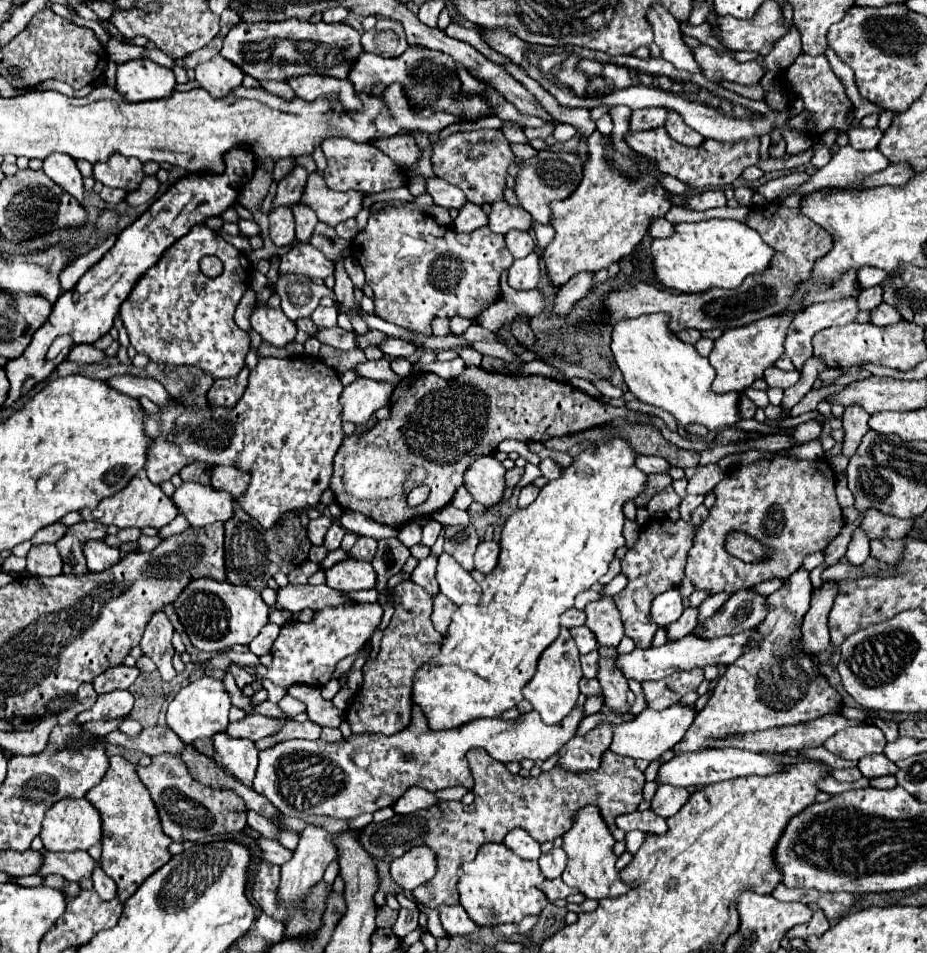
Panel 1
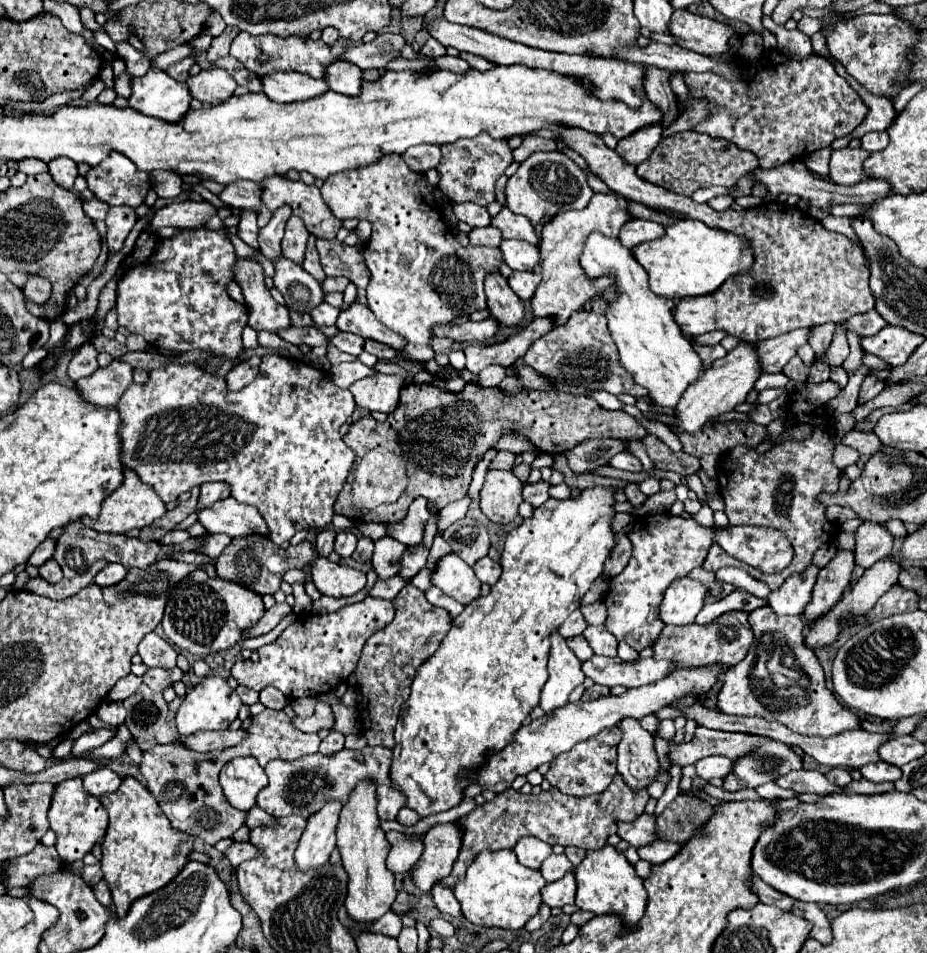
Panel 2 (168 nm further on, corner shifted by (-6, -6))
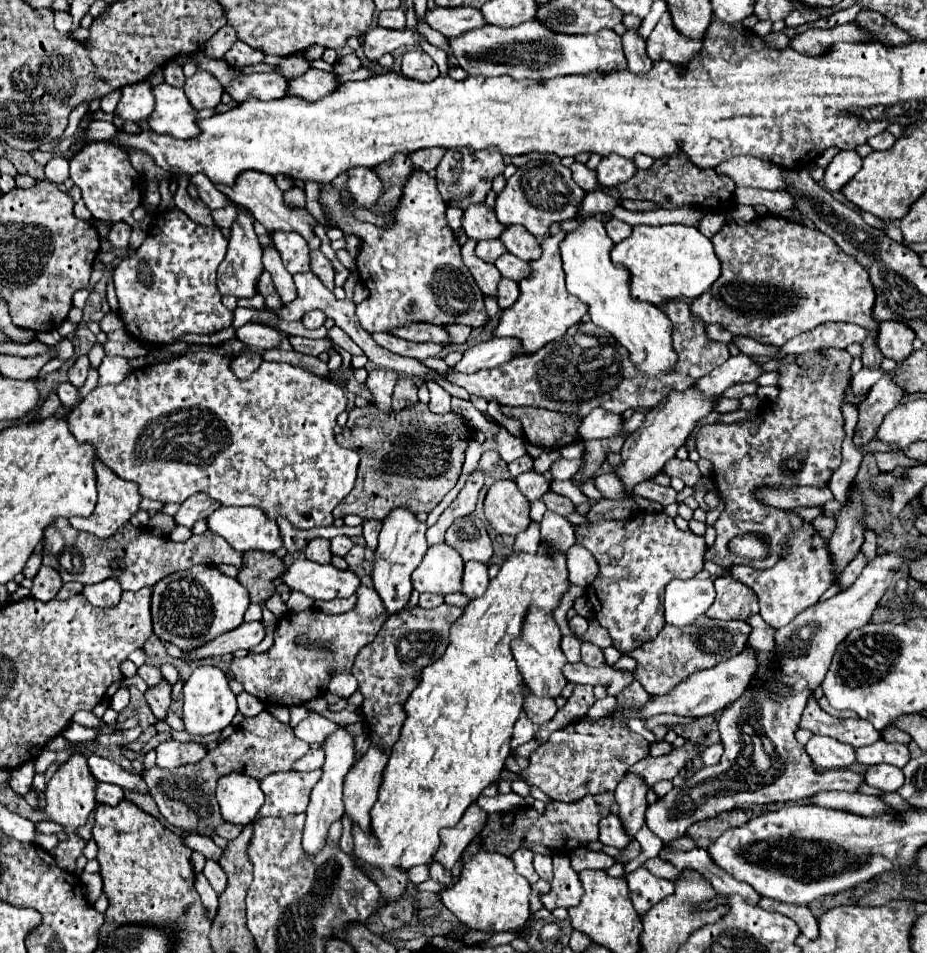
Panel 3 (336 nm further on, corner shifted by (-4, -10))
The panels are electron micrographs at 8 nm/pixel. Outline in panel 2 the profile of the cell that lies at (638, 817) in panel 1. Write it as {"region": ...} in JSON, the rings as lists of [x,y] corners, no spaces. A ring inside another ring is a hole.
{"region":[[[643,813],[643,815],[635,817],[631,823],[617,821],[617,835],[635,849],[641,847],[641,845],[653,843],[653,841],[657,841],[657,837],[655,837],[655,817]]]}

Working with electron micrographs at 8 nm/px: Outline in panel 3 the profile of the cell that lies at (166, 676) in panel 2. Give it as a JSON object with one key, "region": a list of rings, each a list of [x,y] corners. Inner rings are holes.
{"region":[[[161,679],[161,683],[157,683],[155,687],[149,687],[147,689],[145,699],[151,705],[155,717],[165,719],[165,713],[167,713],[169,705],[171,705],[171,685]]]}

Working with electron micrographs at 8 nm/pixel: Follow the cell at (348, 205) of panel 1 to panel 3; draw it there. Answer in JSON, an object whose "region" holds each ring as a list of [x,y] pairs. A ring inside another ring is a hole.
{"region":[[[245,171],[241,173],[241,177],[237,179],[237,183],[233,185],[217,185],[217,189],[221,193],[225,193],[231,201],[247,207],[253,211],[253,215],[257,217],[257,221],[267,229],[267,231],[299,231],[309,249],[319,249],[321,241],[319,237],[315,235],[315,225],[319,223],[305,207],[291,207],[283,201],[283,191],[277,187],[275,183],[275,177],[269,177],[267,173],[253,173],[253,171]]]}

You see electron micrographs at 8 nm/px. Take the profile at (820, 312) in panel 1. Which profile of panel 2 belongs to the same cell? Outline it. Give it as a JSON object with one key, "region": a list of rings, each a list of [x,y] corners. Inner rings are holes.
{"region":[[[795,329],[787,335],[779,335],[779,337],[765,339],[765,341],[755,341],[753,347],[757,349],[761,371],[765,371],[765,373],[783,371],[785,363],[795,355],[797,347],[807,343],[809,331],[811,329]]]}

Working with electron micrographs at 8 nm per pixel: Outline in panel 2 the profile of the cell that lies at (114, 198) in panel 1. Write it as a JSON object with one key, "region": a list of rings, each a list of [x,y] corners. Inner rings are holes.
{"region":[[[89,199],[89,201],[83,201],[83,211],[85,211],[85,215],[89,215],[95,221],[99,221],[99,219],[103,221],[109,211],[109,205],[103,201],[97,201],[97,199]]]}

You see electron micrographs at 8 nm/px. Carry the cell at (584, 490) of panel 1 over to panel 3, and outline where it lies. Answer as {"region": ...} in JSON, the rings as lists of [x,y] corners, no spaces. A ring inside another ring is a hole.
{"region":[[[539,543],[537,553],[511,553],[501,565],[499,575],[491,579],[487,591],[479,599],[473,599],[465,607],[463,615],[451,625],[449,645],[443,657],[421,671],[419,685],[405,703],[407,719],[397,743],[391,747],[391,755],[383,771],[383,783],[379,787],[379,799],[371,809],[373,835],[369,837],[353,827],[357,861],[385,871],[385,879],[375,881],[381,887],[381,905],[403,895],[407,877],[399,867],[409,869],[413,865],[429,863],[439,849],[439,831],[443,827],[453,827],[481,791],[497,781],[505,759],[511,753],[511,733],[515,721],[523,713],[527,687],[511,653],[511,641],[521,635],[531,607],[553,613],[561,605],[561,599],[571,585],[565,561],[567,555],[555,553],[547,543]]]}

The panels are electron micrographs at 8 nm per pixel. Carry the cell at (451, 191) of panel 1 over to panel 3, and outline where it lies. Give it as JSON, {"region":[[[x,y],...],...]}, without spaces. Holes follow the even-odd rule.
{"region":[[[471,205],[463,213],[461,223],[467,237],[473,237],[475,241],[497,239],[503,231],[503,225],[497,221],[493,209],[487,209],[485,205]]]}

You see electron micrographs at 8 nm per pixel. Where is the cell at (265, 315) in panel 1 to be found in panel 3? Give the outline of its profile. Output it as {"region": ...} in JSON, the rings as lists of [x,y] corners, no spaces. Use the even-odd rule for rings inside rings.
{"region":[[[239,211],[239,217],[231,225],[231,237],[229,237],[229,251],[227,257],[221,261],[217,271],[217,287],[226,295],[235,297],[255,297],[257,295],[257,277],[261,277],[263,265],[261,265],[261,245],[257,241],[257,235],[253,231],[253,219]]]}

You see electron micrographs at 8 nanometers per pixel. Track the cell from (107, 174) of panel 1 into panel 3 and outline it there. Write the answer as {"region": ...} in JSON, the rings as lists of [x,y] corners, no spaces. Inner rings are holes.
{"region":[[[89,143],[71,159],[71,179],[83,193],[87,209],[97,221],[123,221],[141,203],[143,181],[133,169],[129,155],[111,143]]]}

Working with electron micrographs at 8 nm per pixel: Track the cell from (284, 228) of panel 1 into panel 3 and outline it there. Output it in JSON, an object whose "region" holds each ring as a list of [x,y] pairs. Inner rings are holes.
{"region":[[[277,231],[273,233],[273,241],[289,273],[309,271],[309,247],[305,245],[305,239],[299,233]]]}

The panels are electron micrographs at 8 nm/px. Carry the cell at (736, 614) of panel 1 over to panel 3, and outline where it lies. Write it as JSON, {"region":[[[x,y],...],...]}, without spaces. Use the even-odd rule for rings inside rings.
{"region":[[[701,615],[689,627],[679,629],[673,625],[665,625],[653,641],[637,647],[631,653],[631,657],[637,661],[635,679],[645,687],[649,695],[669,693],[671,687],[687,679],[693,671],[709,669],[721,661],[727,661],[729,657],[735,657],[735,653],[741,653],[747,645],[747,637],[749,625],[745,621],[721,621],[709,619],[705,615]]]}

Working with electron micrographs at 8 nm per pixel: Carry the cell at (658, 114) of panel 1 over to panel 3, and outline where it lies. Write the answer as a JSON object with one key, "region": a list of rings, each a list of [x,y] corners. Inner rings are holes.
{"region":[[[611,153],[609,157],[603,157],[599,167],[597,167],[599,183],[605,185],[605,187],[617,187],[619,183],[633,177],[633,173],[637,173],[635,161],[617,157],[615,153]]]}

